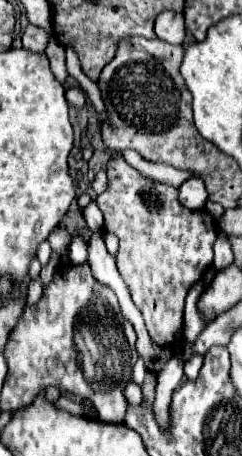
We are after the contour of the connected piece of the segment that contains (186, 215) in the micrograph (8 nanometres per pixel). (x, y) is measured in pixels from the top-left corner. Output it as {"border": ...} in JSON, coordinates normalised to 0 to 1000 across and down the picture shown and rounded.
{"border":[[[455,346],[438,364],[446,412],[397,443],[430,469],[430,504],[496,522],[479,579],[579,675],[628,750],[719,763],[752,750],[760,658],[777,636],[876,583],[876,535],[901,518],[884,474],[835,461],[769,461],[736,443],[736,417],[595,390],[512,346]]]}

